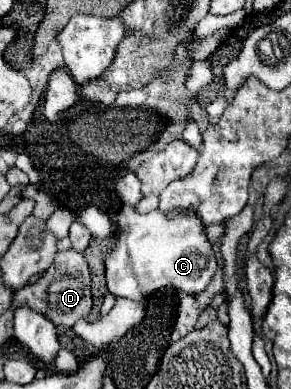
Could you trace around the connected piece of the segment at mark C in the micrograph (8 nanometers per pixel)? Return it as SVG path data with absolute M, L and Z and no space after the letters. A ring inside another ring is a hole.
M125 205L117 213L115 241L115 247L105 257L107 293L115 297L141 301L161 287L175 287L179 291L187 291L187 295L197 295L209 285L217 269L215 251L205 239L203 223L193 211L169 215L151 211L147 215L139 215L131 205Z

